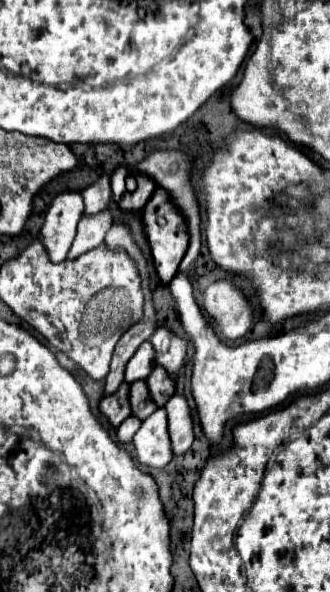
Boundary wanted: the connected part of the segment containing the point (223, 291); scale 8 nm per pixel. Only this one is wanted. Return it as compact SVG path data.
M218 280L204 290L204 310L216 320L216 330L230 340L242 338L254 324L246 294L230 280Z

